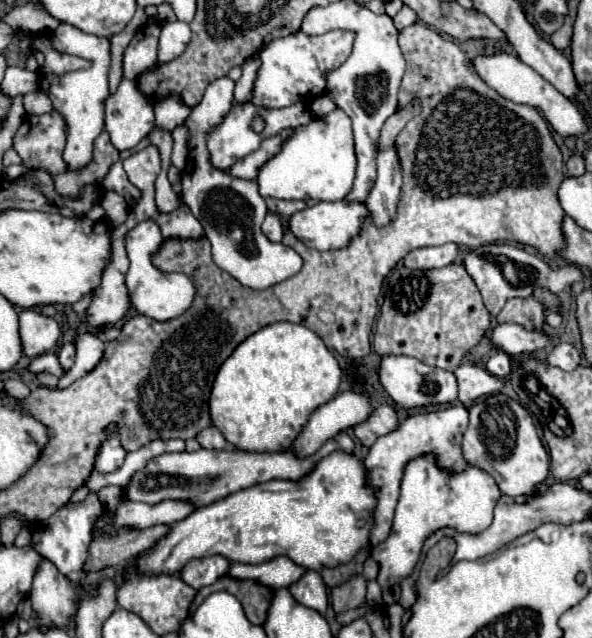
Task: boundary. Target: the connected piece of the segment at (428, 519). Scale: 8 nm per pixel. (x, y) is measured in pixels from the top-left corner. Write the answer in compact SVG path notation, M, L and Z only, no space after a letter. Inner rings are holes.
M432 456L410 460L402 478L402 492L394 514L390 536L372 548L372 558L380 564L376 582L382 588L382 608L396 604L400 598L400 584L406 580L420 558L424 540L440 528L454 528L462 534L480 534L490 526L494 504L500 492L494 478L480 468L466 468L462 474L442 472L436 468Z

